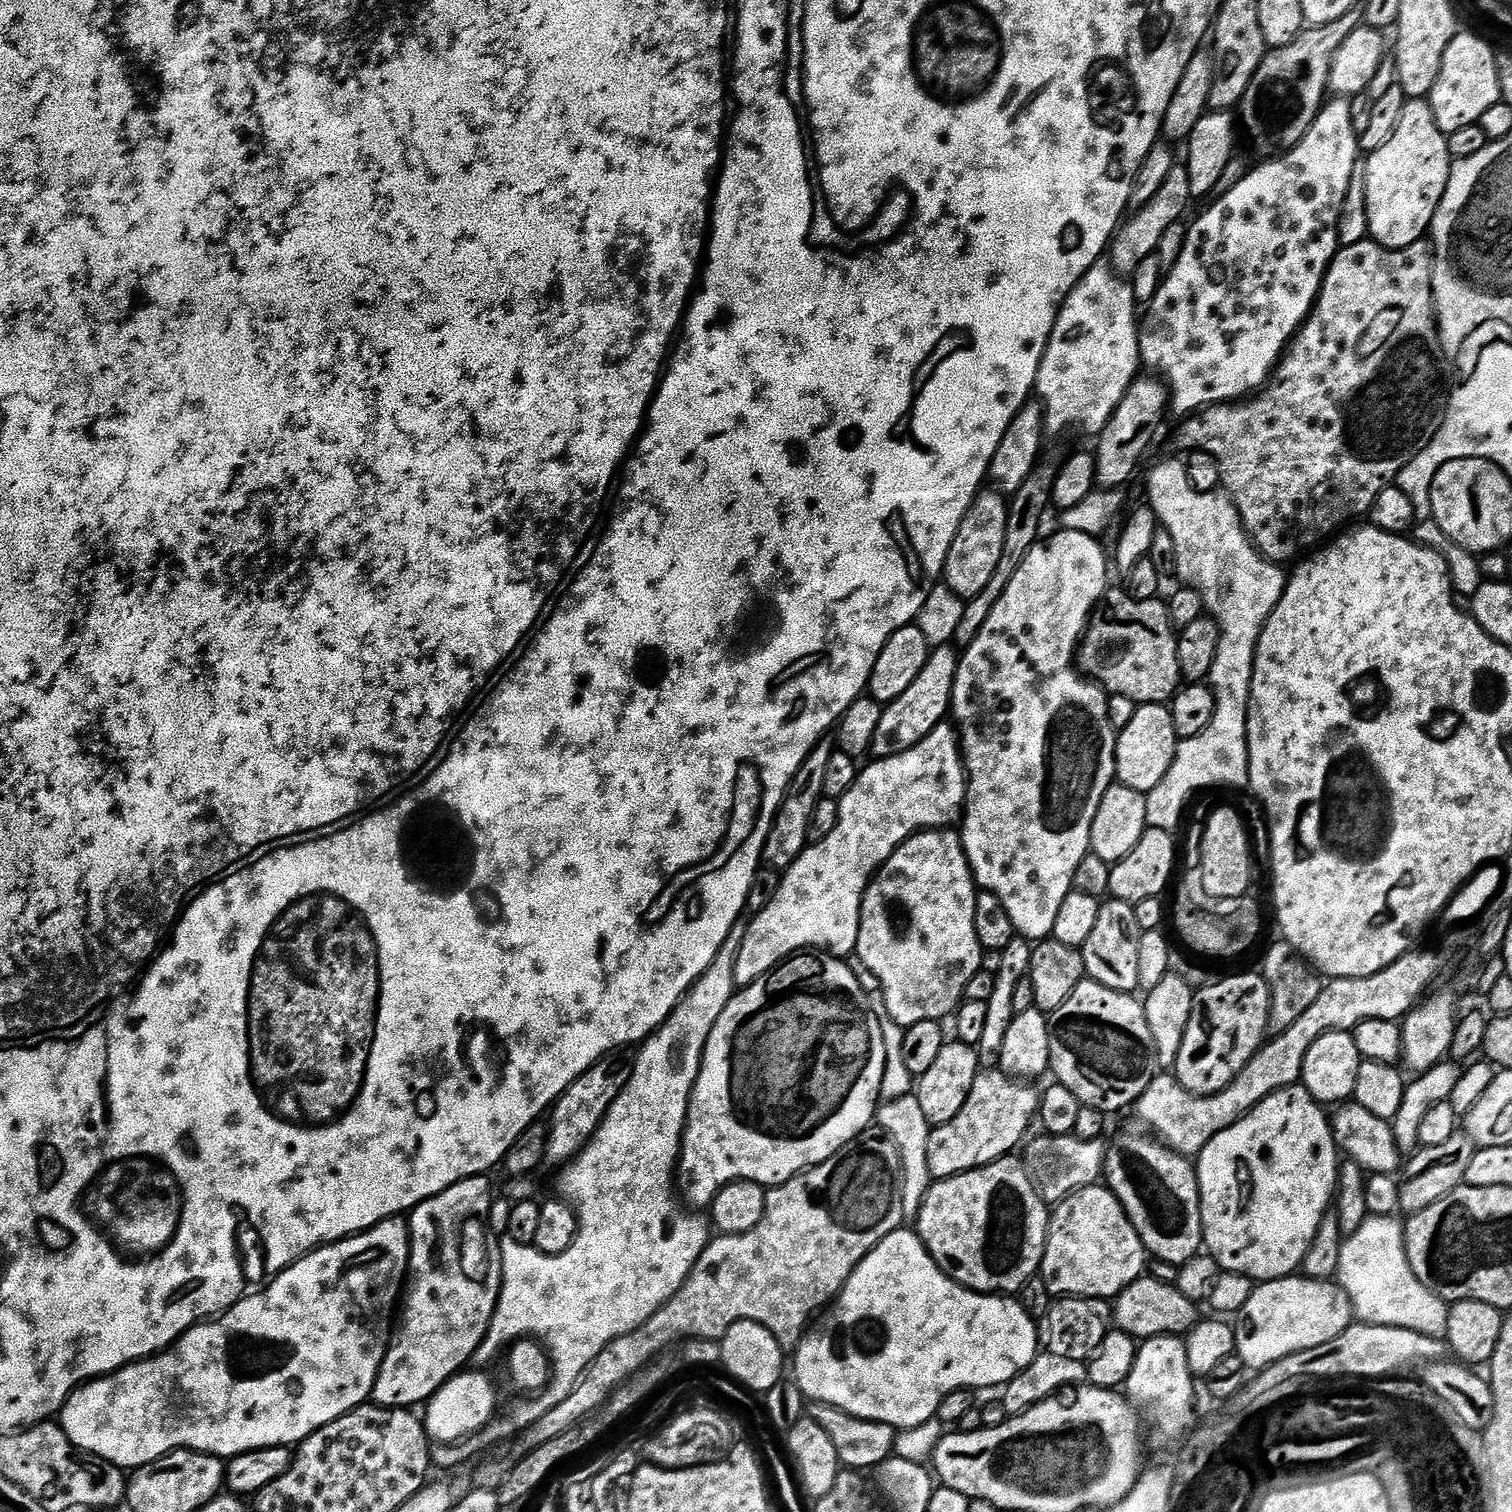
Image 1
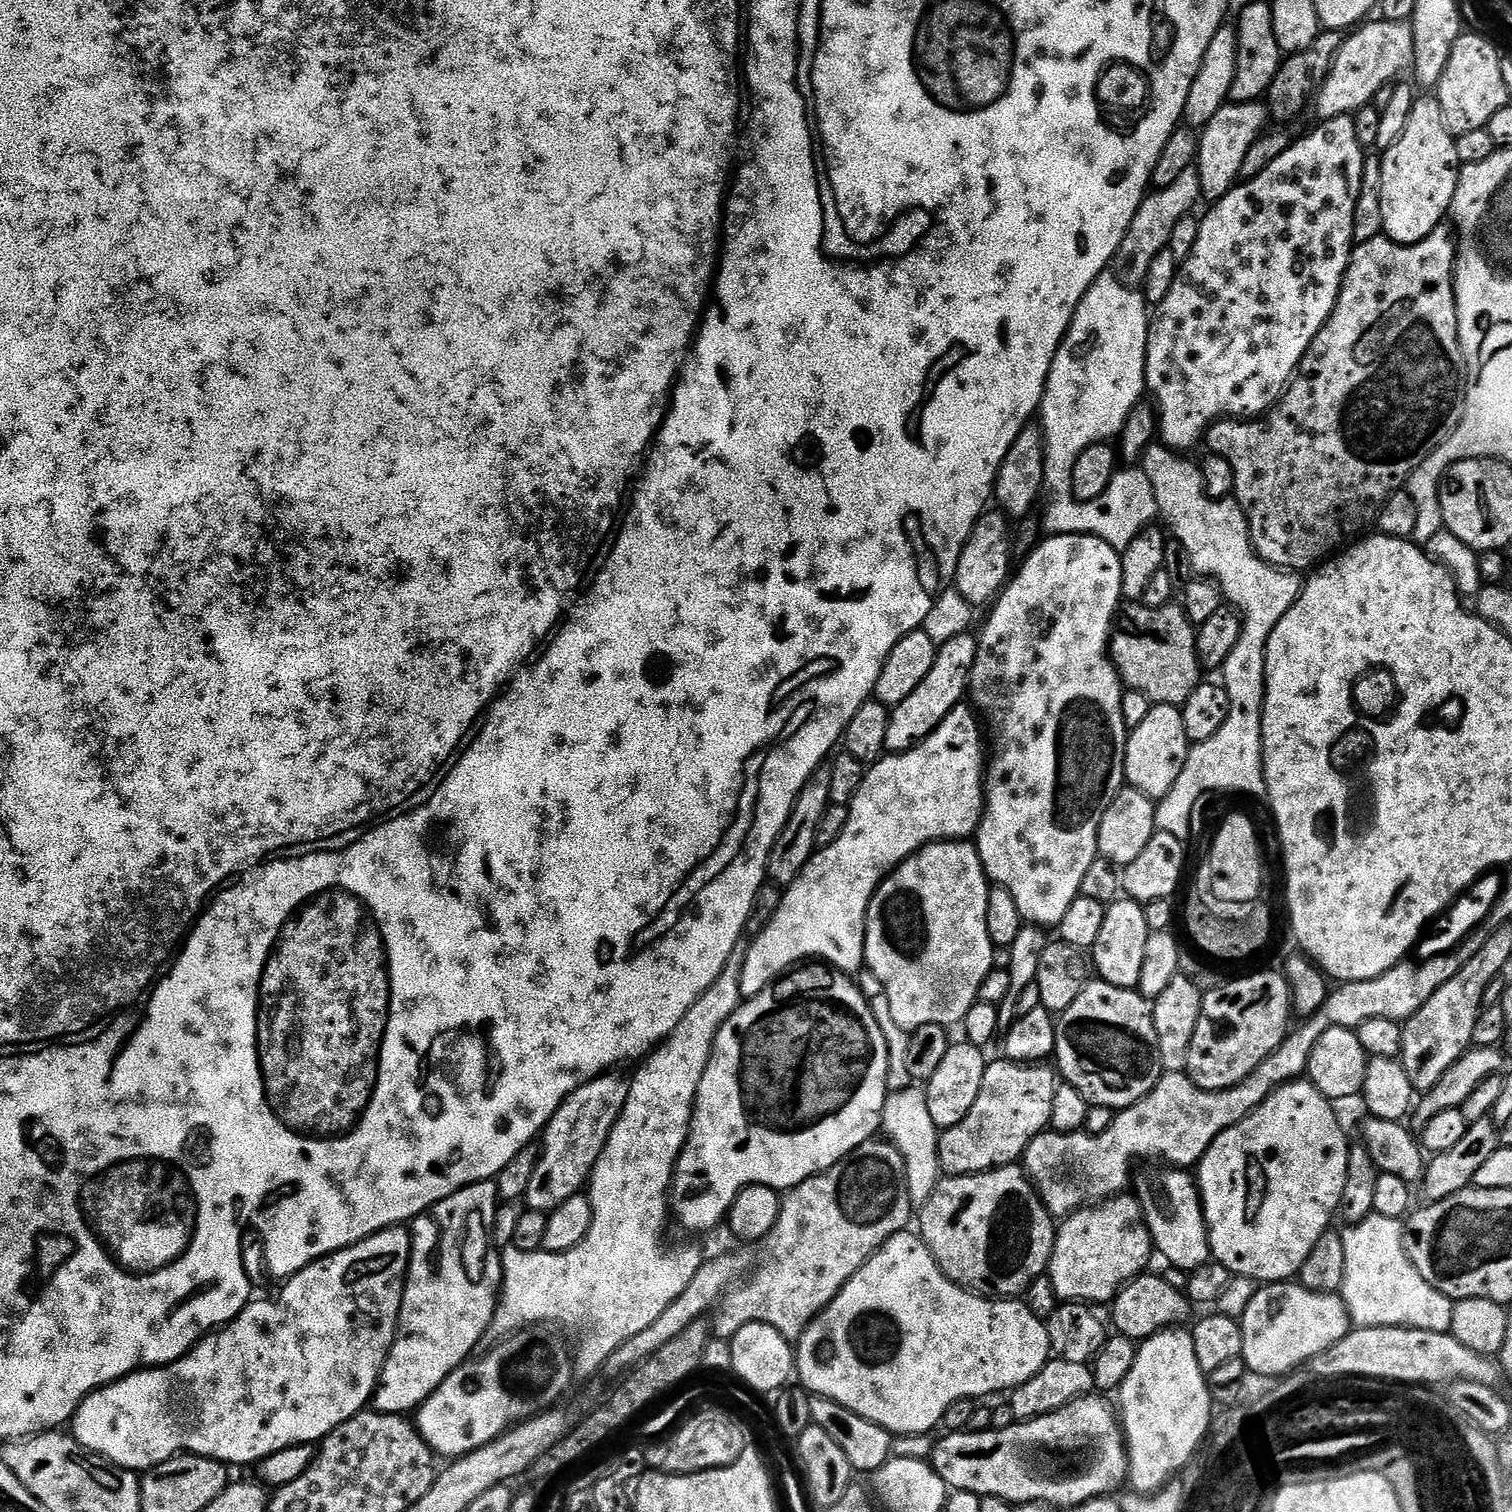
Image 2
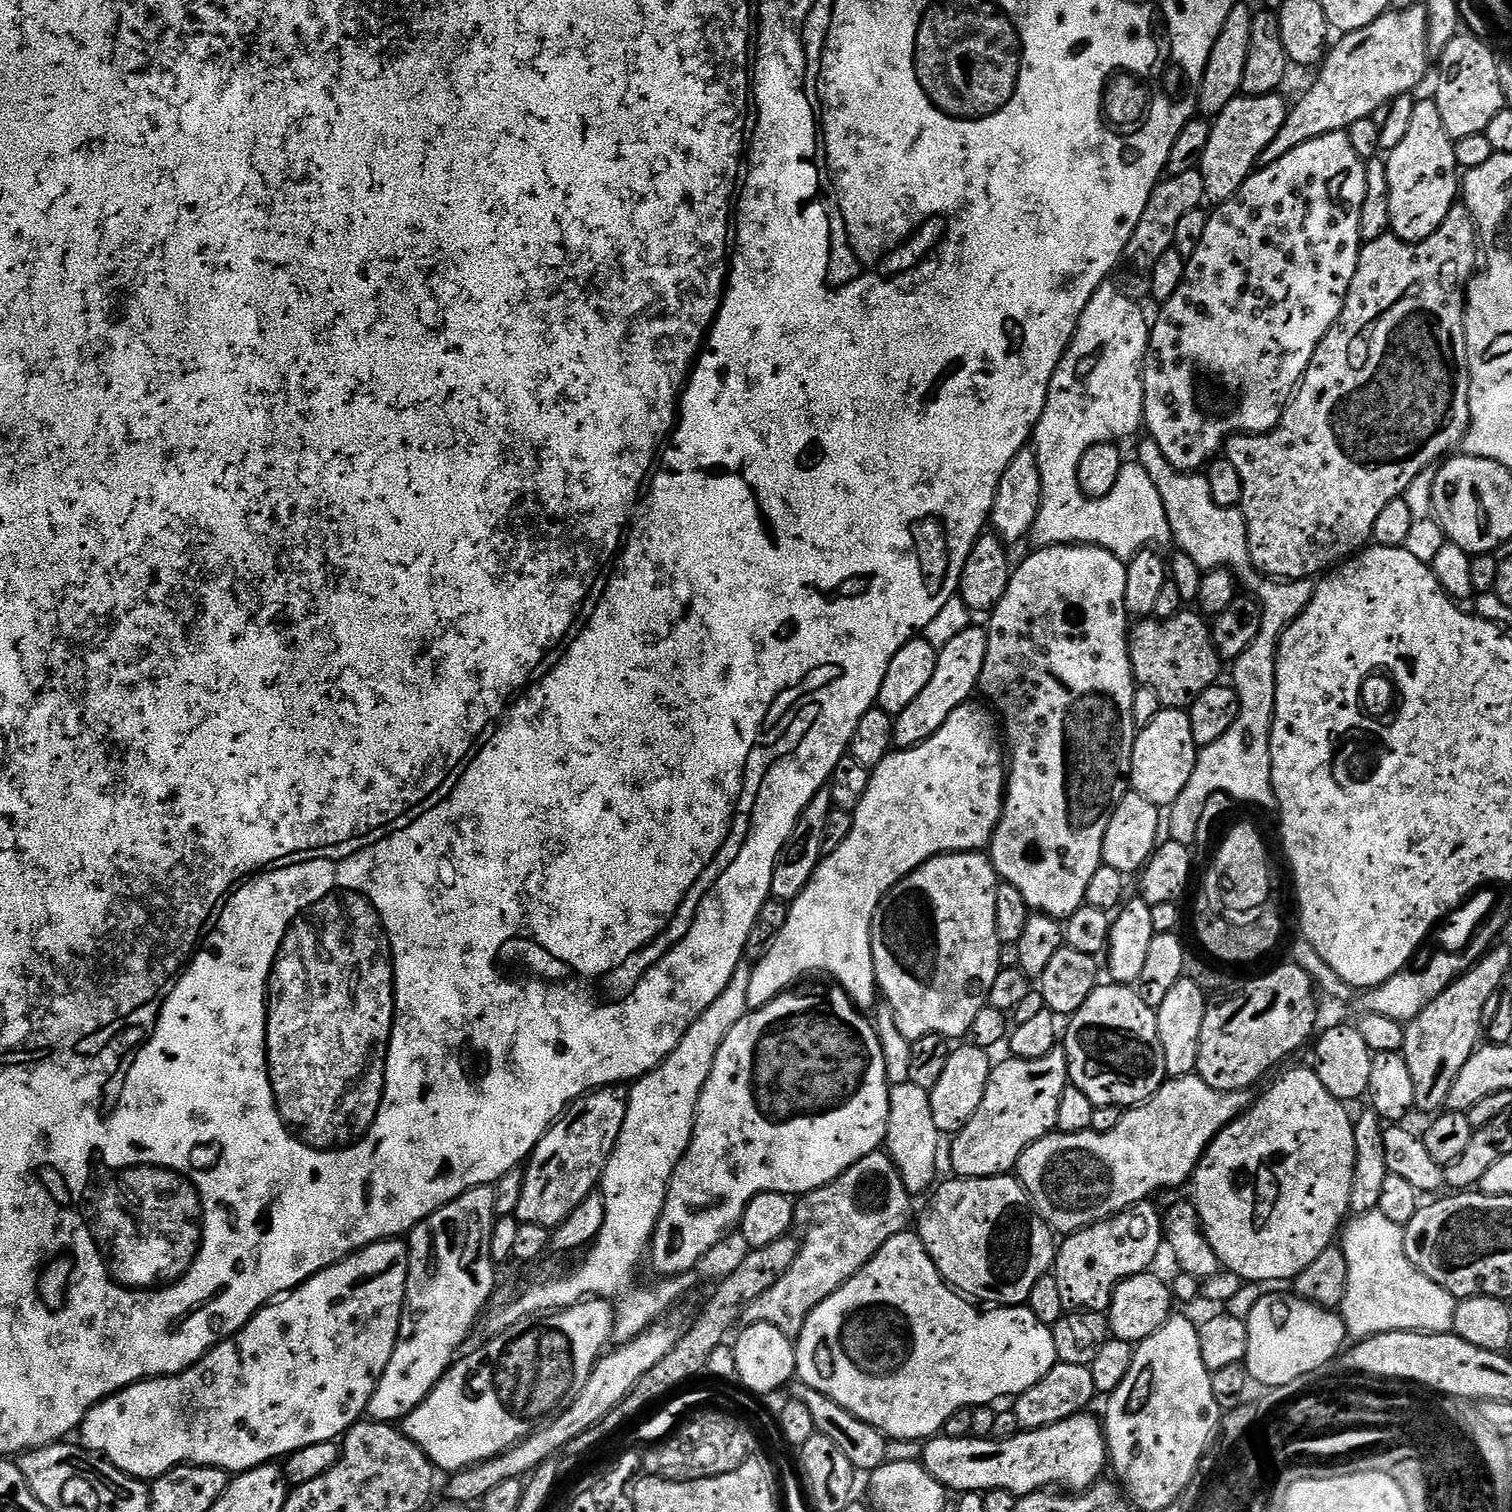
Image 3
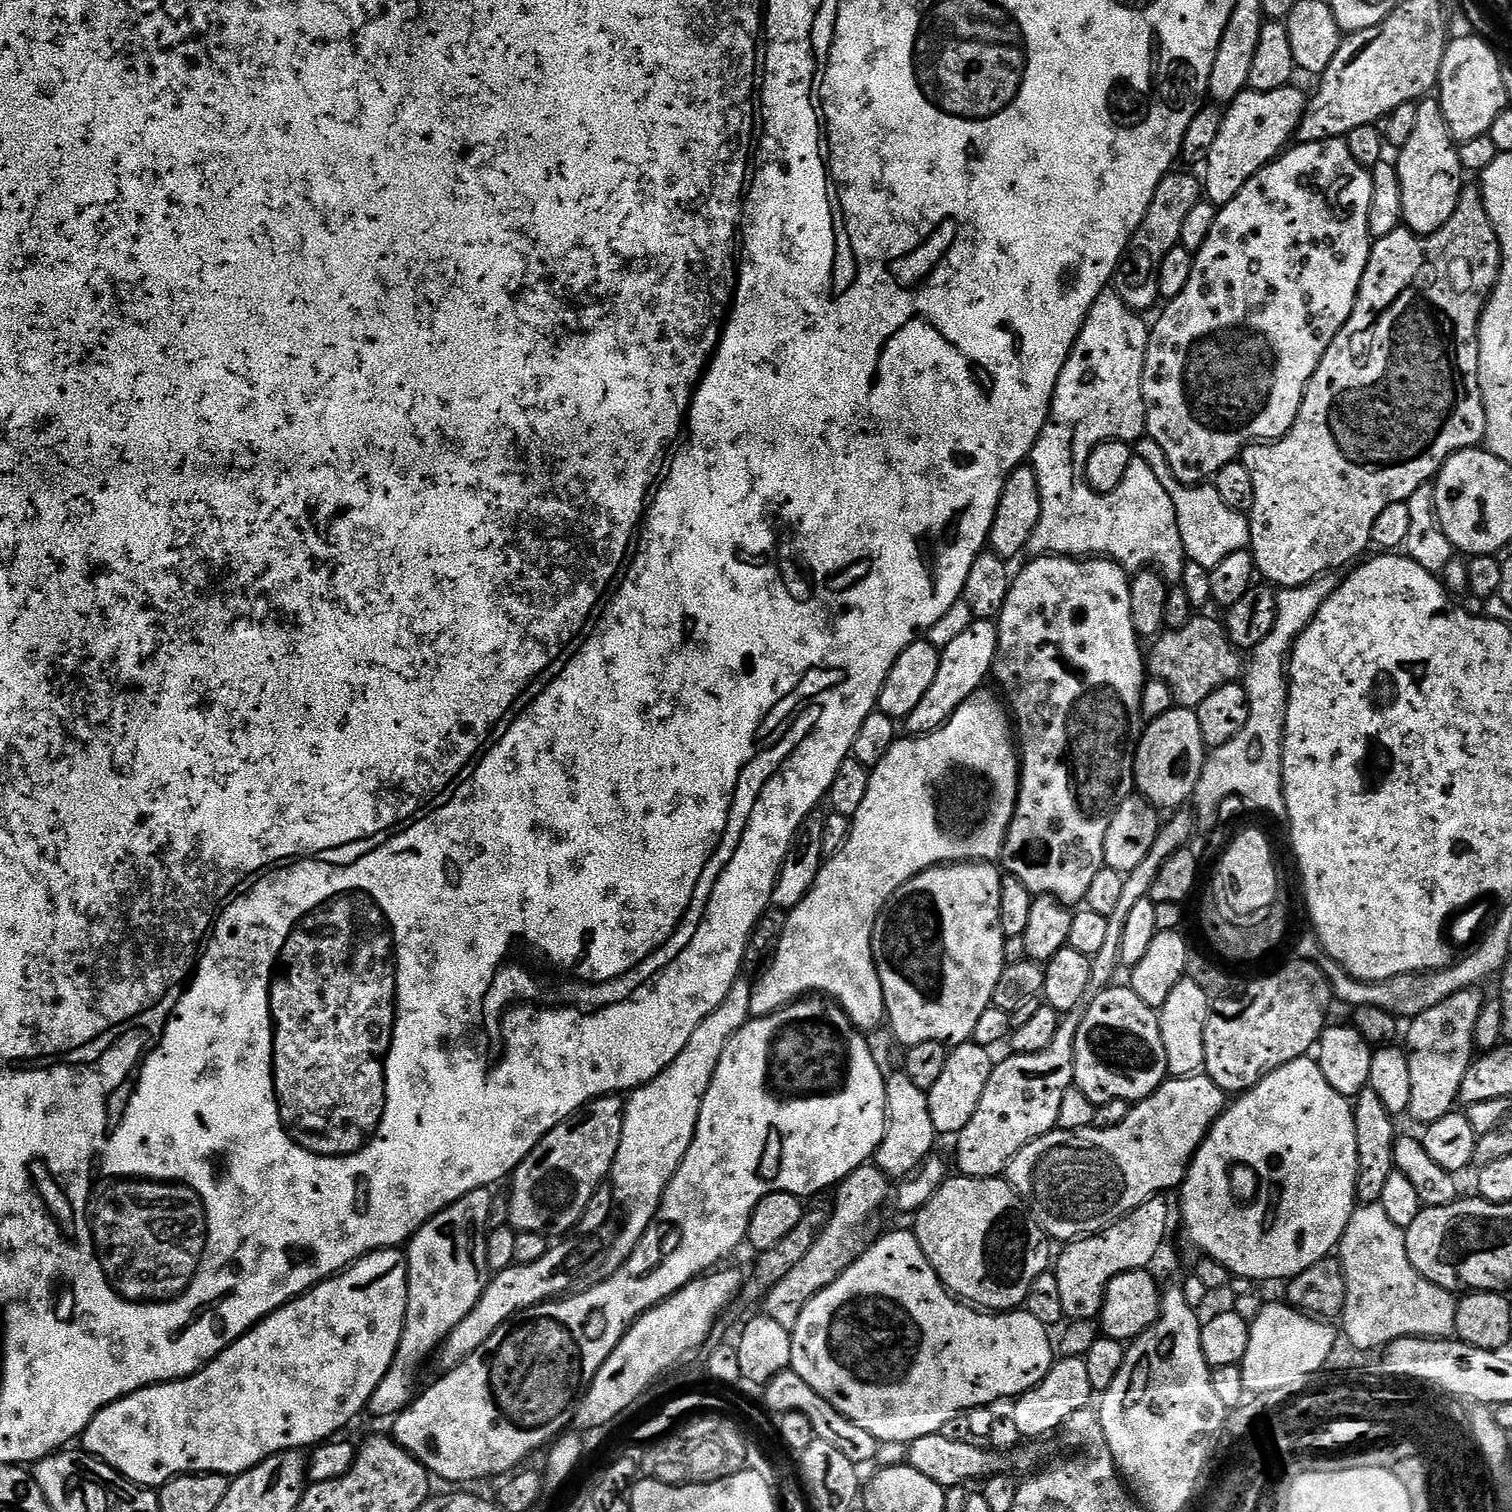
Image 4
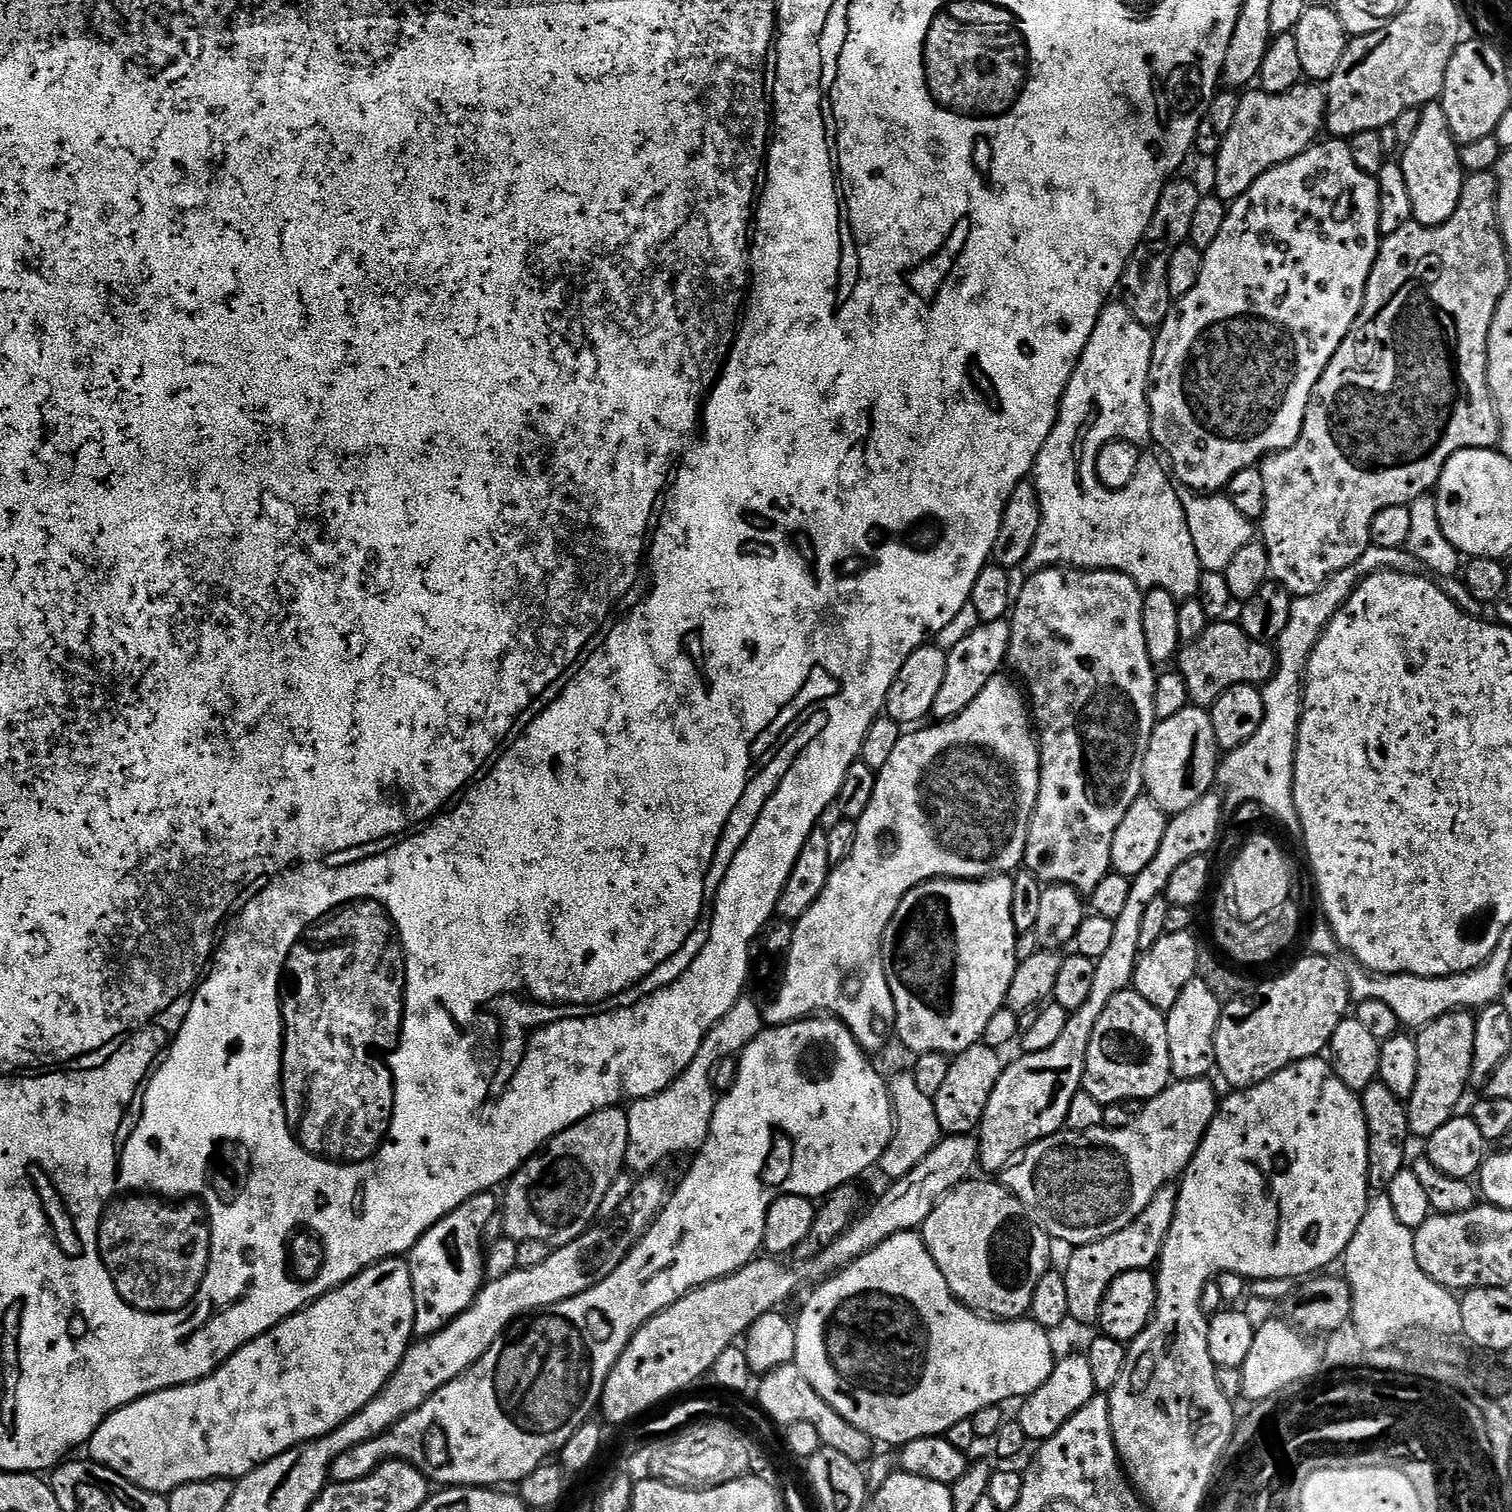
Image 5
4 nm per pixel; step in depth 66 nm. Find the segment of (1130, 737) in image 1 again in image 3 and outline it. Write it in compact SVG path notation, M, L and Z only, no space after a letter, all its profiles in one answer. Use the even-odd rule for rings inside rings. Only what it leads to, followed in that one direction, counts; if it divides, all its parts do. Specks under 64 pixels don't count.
M1164 708L1145 728L1139 729L1132 747L1131 791L1142 794L1151 804L1171 806L1186 790L1194 766L1198 749L1194 742L1194 730L1190 730L1187 711L1179 708Z

